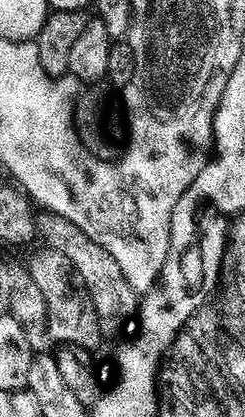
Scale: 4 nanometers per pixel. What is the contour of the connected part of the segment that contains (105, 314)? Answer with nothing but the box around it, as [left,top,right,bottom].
[36,212,140,336]

